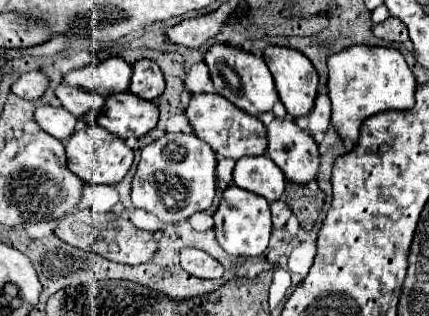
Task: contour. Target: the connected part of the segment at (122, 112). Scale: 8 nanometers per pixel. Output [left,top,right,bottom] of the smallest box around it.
[98,93,158,139]

